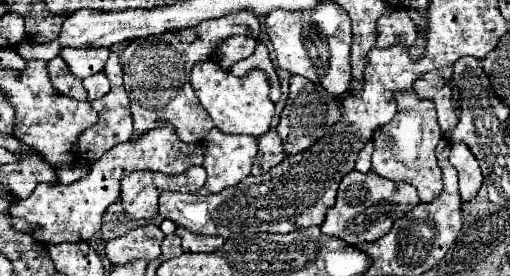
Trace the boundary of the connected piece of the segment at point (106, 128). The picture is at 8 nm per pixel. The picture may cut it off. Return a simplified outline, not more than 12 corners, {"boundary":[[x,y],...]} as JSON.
{"boundary":[[112,49],[104,67],[112,89],[92,103],[100,123],[78,141],[82,157],[100,159],[130,139],[130,105]]}

